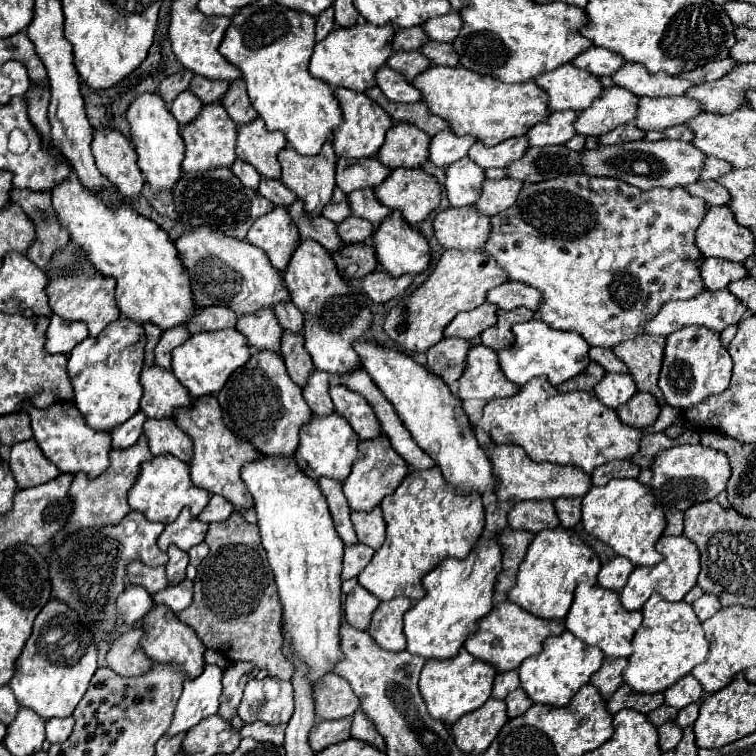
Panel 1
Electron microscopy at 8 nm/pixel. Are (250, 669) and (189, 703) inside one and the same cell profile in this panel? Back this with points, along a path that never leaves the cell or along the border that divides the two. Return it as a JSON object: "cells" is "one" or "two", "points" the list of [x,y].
{"cells":"two","points":[[217,714],[220,705],[219,699],[222,693],[222,678],[224,670]]}

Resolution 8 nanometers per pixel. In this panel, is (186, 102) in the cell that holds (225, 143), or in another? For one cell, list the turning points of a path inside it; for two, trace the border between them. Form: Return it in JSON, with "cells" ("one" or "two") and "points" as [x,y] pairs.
{"cells":"two","points":[[180,128],[186,127],[189,123],[195,121],[204,105]]}

